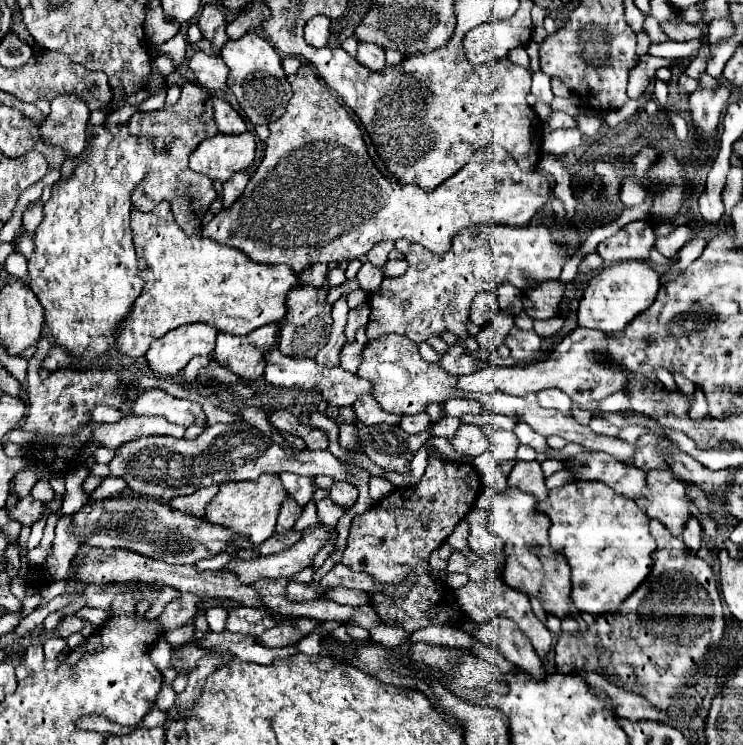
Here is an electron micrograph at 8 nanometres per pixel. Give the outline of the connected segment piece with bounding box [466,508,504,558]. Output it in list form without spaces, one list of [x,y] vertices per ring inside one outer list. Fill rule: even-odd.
[[[472,508],[472,512],[466,516],[466,520],[470,524],[468,546],[472,552],[476,552],[482,558],[504,552],[502,542],[488,530],[488,514],[484,510]]]

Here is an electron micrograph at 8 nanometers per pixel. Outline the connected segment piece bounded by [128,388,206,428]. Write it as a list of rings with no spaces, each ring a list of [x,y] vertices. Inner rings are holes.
[[[160,388],[146,390],[144,394],[132,398],[128,404],[132,416],[164,416],[172,424],[180,424],[184,428],[194,422],[206,424],[206,416],[198,402],[176,398]]]

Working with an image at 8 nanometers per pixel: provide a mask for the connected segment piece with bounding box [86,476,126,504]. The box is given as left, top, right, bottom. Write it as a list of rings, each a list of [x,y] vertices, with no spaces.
[[[104,478],[102,484],[92,492],[90,500],[86,504],[92,504],[92,500],[102,500],[102,498],[112,498],[118,496],[126,488],[126,482],[122,478]]]

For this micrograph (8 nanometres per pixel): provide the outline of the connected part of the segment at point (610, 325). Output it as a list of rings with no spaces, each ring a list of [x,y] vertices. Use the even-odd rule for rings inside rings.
[[[618,262],[600,270],[586,286],[584,296],[578,304],[578,326],[594,328],[606,334],[624,330],[642,310],[646,310],[660,288],[660,274],[648,262]]]

